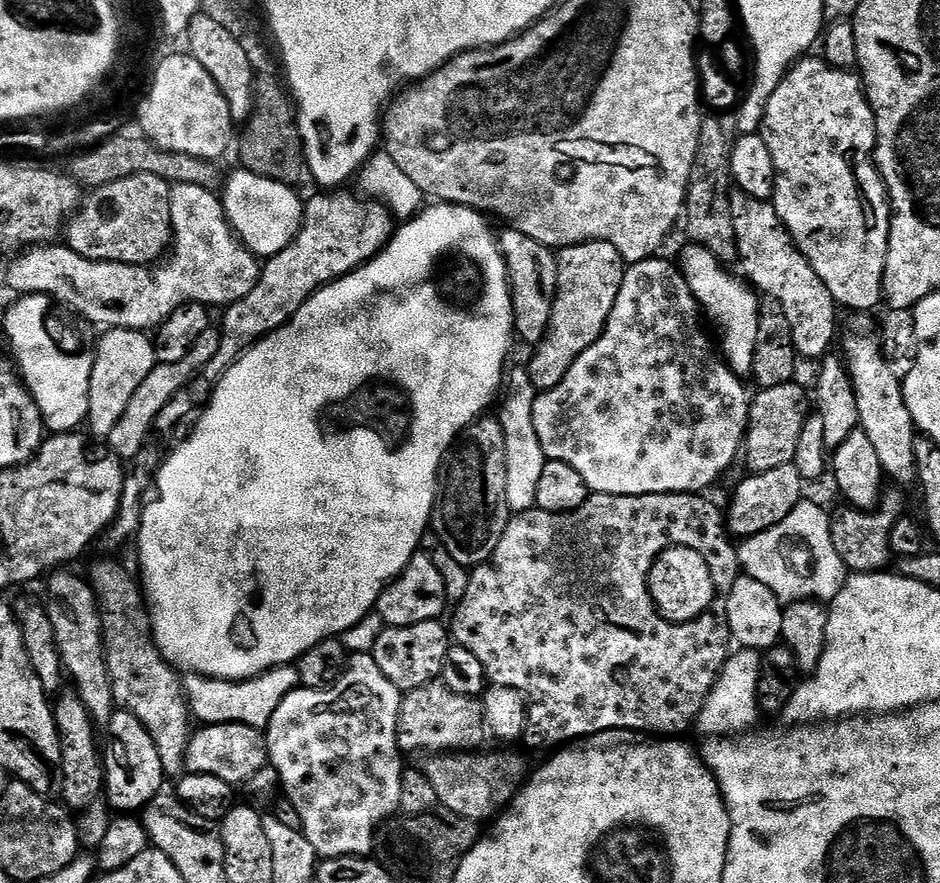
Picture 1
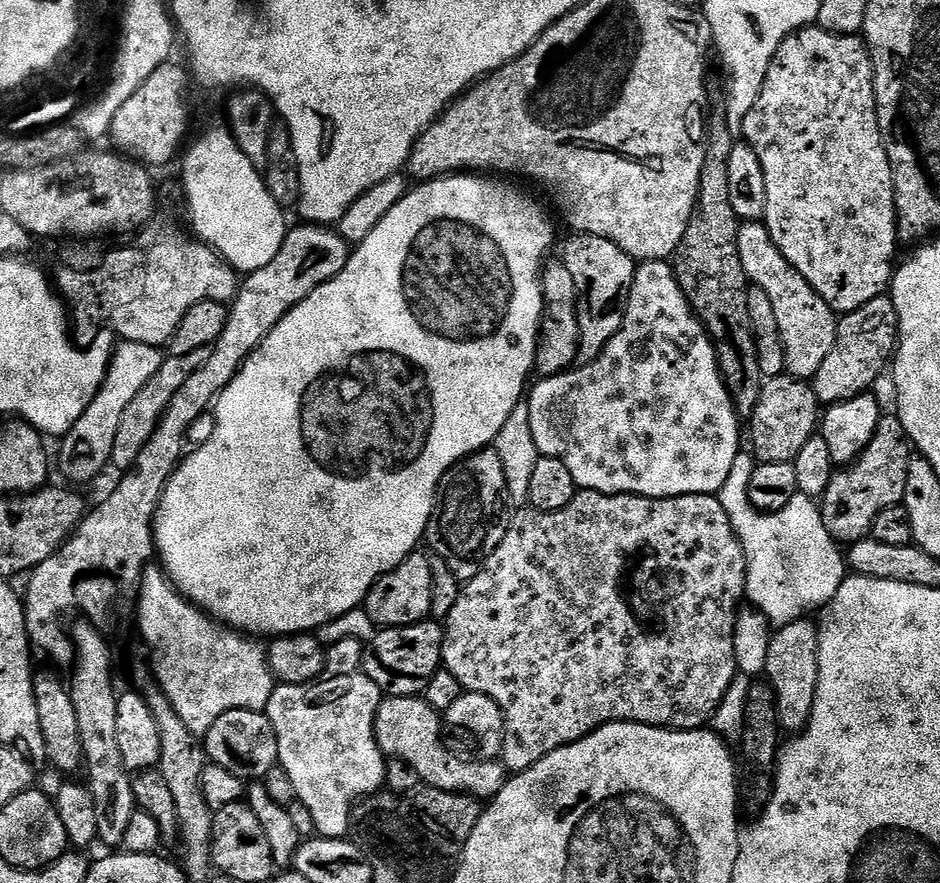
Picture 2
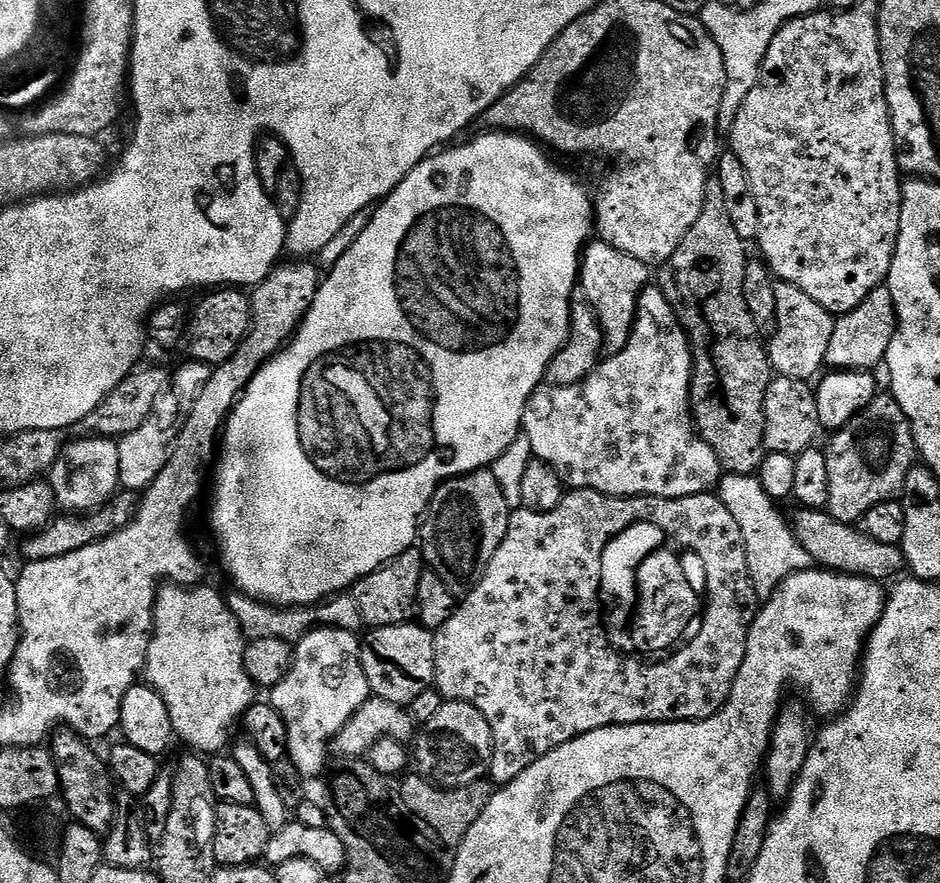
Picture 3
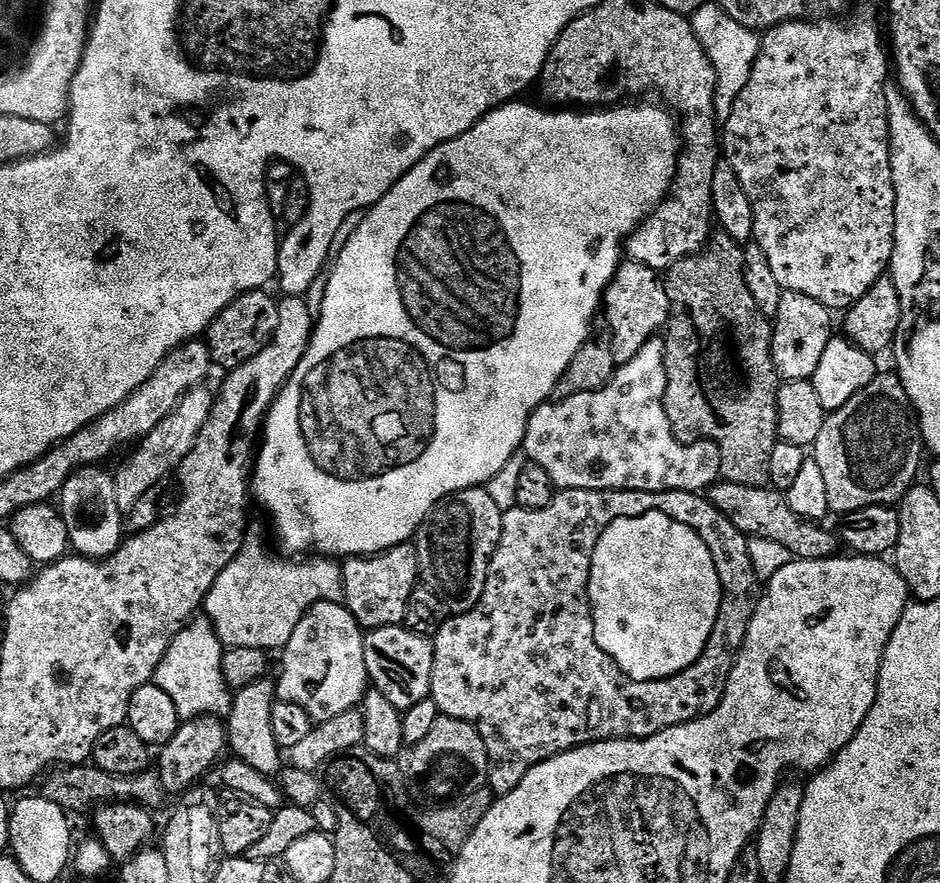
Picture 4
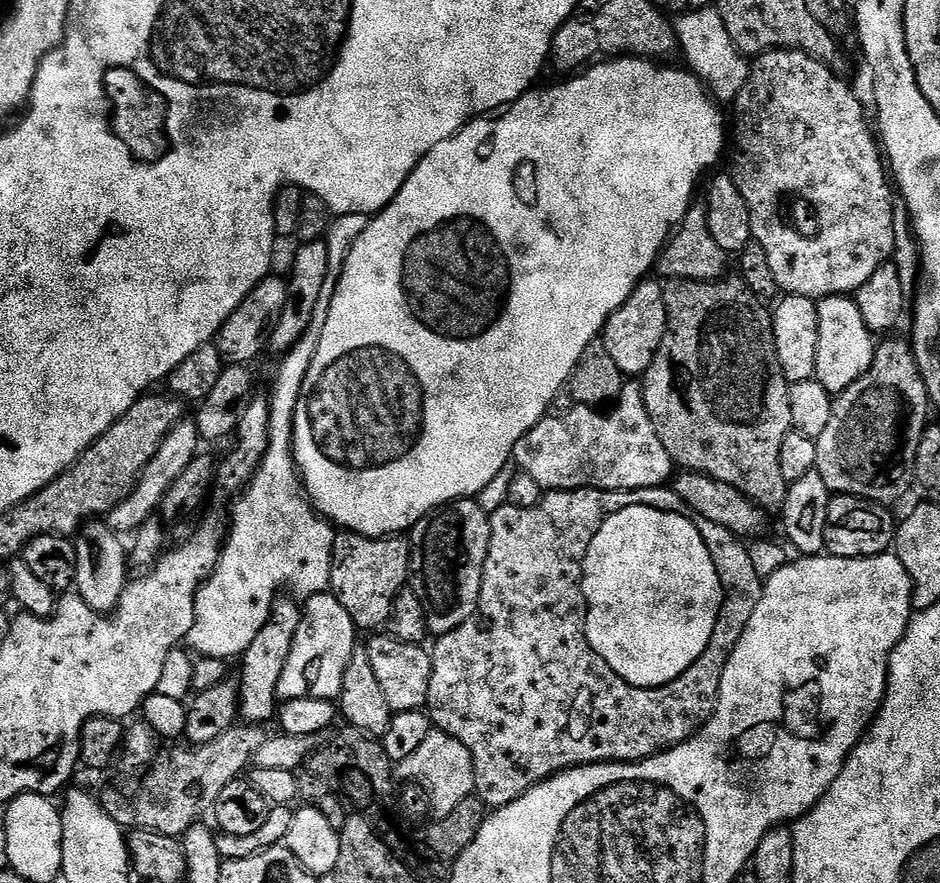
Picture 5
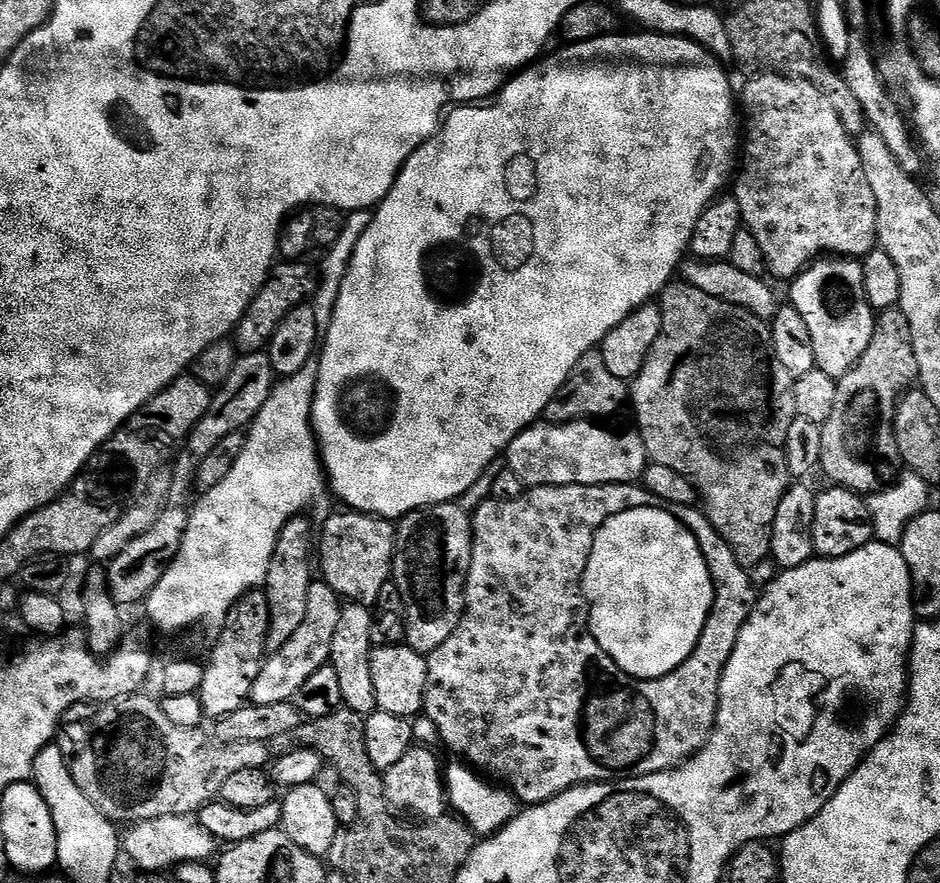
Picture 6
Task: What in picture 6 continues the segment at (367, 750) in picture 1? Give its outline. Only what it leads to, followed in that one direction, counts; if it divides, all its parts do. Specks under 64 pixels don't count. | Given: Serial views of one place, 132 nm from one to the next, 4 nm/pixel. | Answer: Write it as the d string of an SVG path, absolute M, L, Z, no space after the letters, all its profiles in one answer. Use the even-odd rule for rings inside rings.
M313 582L310 586L310 603L306 606L306 622L298 626L294 638L282 646L282 650L271 653L265 659L264 668L252 687L251 703L274 706L274 702L289 702L296 691L314 674L314 670L325 667L330 661L330 642L338 626L342 601L330 586L323 582Z

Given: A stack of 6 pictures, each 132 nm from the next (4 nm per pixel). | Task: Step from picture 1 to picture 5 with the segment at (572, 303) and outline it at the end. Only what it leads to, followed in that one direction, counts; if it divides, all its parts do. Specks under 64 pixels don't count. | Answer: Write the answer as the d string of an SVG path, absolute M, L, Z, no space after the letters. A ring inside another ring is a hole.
M645 278L633 290L630 298L626 298L626 302L622 302L622 306L618 306L618 310L614 310L614 314L609 316L608 321L604 324L602 339L606 346L606 354L610 354L610 358L614 358L614 366L618 366L620 373L625 378L640 378L650 366L650 362L654 362L654 358L658 354L658 346L662 346L662 338L667 332L668 315L666 314L663 287L659 283L656 285L652 278Z

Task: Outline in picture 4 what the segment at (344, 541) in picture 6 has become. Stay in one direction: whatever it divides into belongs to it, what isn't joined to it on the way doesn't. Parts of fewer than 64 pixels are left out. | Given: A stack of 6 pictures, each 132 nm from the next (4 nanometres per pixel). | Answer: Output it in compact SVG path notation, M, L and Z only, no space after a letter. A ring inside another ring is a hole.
M412 542L387 548L375 556L348 558L342 564L342 603L365 630L395 628L403 625L410 594L418 587L419 580L418 554Z

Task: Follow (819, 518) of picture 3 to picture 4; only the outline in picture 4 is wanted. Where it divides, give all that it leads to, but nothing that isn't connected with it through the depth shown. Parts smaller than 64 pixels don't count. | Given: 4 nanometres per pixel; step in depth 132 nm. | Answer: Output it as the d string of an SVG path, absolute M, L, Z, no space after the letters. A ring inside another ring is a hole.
M729 480L717 482L707 489L706 499L716 507L716 509L726 517L742 533L743 536L751 539L764 539L766 542L777 543L778 546L784 546L792 558L797 560L830 560L838 552L838 536L835 531L832 532L823 523L815 520L803 520L790 510L788 497L785 493L776 491L771 486L755 488L754 486L742 486Z

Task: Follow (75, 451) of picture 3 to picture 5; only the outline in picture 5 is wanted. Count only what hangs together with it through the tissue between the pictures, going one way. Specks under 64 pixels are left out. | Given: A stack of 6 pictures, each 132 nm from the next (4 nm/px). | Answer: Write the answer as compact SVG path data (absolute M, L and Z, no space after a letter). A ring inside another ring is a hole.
M88 522L81 527L74 537L78 554L78 570L76 571L75 595L86 602L86 606L101 614L116 611L118 602L124 593L124 585L130 579L130 565L126 544L106 522Z

